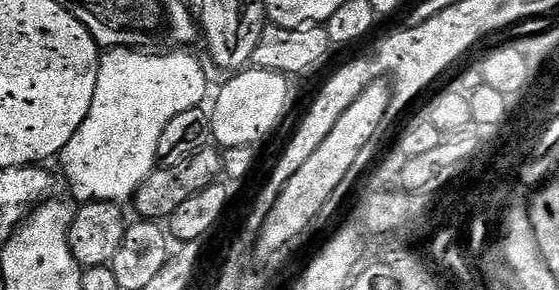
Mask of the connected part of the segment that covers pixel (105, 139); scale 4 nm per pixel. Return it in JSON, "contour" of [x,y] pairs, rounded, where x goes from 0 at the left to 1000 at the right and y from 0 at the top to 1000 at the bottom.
{"contour":[[[193,169],[179,193],[174,245],[174,314],[152,424],[138,438],[131,479],[116,493],[109,531],[113,597],[120,607],[125,676],[136,697],[204,693],[227,700],[249,662],[259,617],[281,576],[281,507],[302,421],[324,383],[358,372],[370,334],[370,252],[342,176],[250,176],[247,169]]]}

